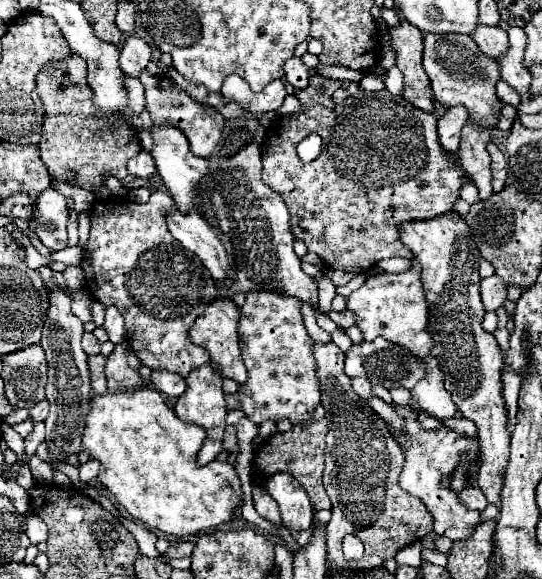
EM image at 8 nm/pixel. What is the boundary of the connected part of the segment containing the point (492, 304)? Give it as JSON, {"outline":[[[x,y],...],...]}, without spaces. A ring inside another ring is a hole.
{"outline":[[[489,276],[481,280],[481,300],[485,310],[497,310],[507,300],[507,286],[499,276]]]}

